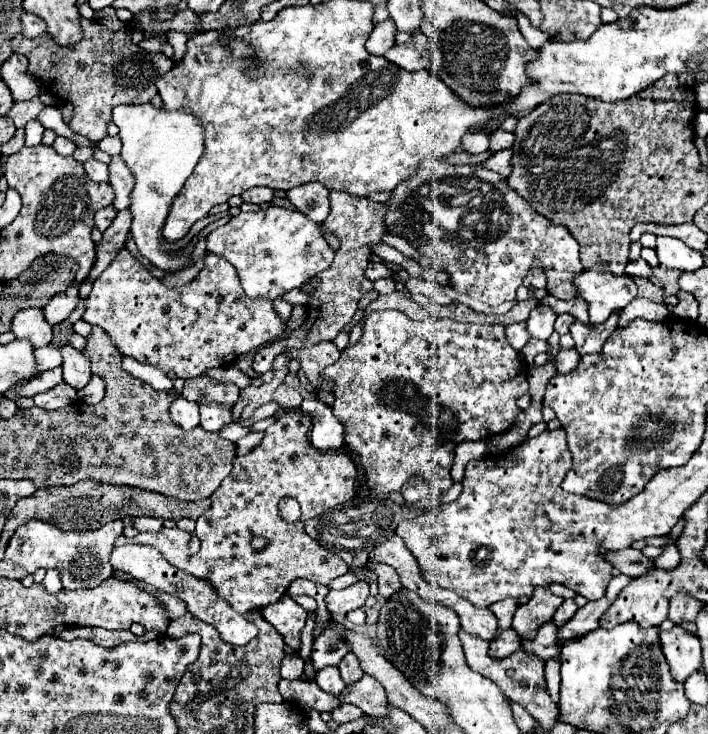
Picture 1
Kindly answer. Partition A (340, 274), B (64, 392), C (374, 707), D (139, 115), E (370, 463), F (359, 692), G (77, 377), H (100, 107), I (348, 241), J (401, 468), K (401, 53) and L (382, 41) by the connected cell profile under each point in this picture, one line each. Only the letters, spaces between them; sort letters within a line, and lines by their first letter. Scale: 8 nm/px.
A I
B
C F
D
E J
G
H
K
L

